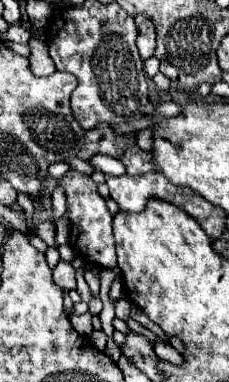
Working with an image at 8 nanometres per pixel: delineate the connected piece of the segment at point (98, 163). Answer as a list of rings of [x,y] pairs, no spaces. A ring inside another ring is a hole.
[[[99,155],[99,157],[93,157],[91,161],[89,161],[89,165],[95,169],[95,171],[101,171],[101,173],[105,173],[105,175],[123,175],[125,173],[125,167],[113,157],[103,157],[103,155]]]

